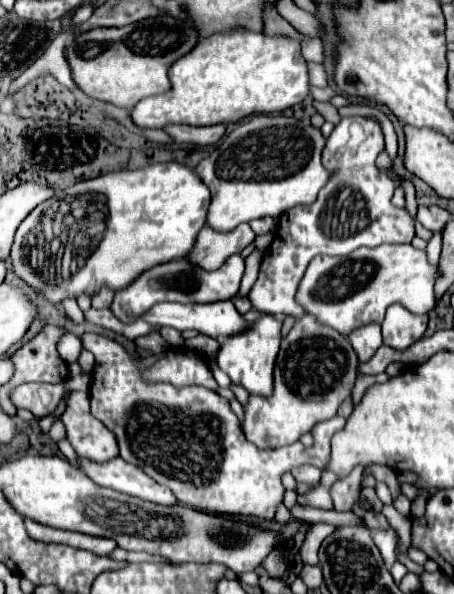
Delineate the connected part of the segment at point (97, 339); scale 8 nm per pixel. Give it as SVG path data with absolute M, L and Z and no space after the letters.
M83 333L81 341L83 341L83 347L95 355L93 383L89 389L91 413L103 425L107 425L109 431L115 433L121 457L127 463L141 467L159 485L169 487L179 503L189 505L199 511L271 519L275 515L277 505L283 501L285 487L281 485L281 475L285 471L291 471L293 467L305 465L305 463L325 469L325 465L329 461L329 453L331 453L329 451L331 437L345 427L343 417L333 417L333 419L321 421L313 427L311 435L313 435L315 443L309 449L299 441L293 445L287 445L287 447L279 447L279 449L259 449L243 437L243 431L239 427L239 419L229 409L229 401L219 397L215 391L203 389L199 385L189 385L189 387L177 389L171 383L145 381L143 369L139 369L137 359L133 359L127 353L127 349L121 343L117 343L115 339L109 339L99 333Z

